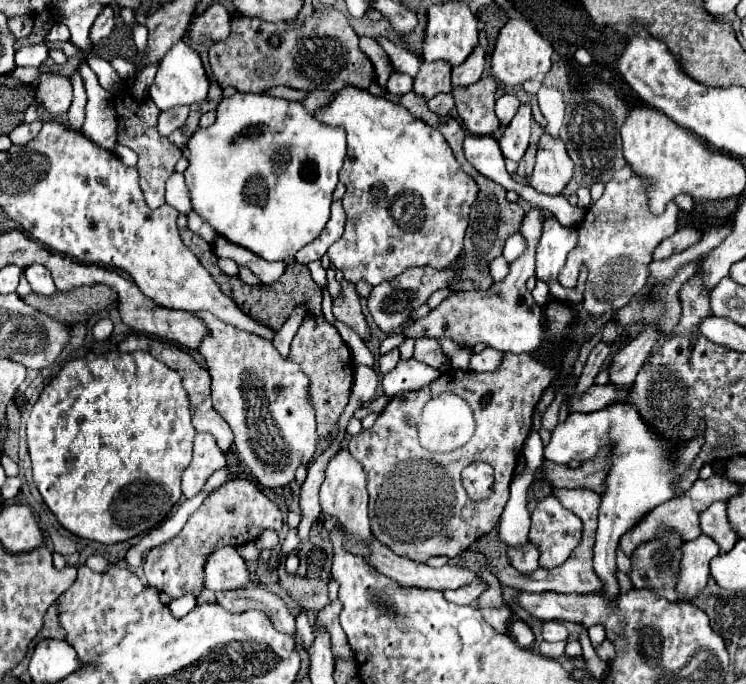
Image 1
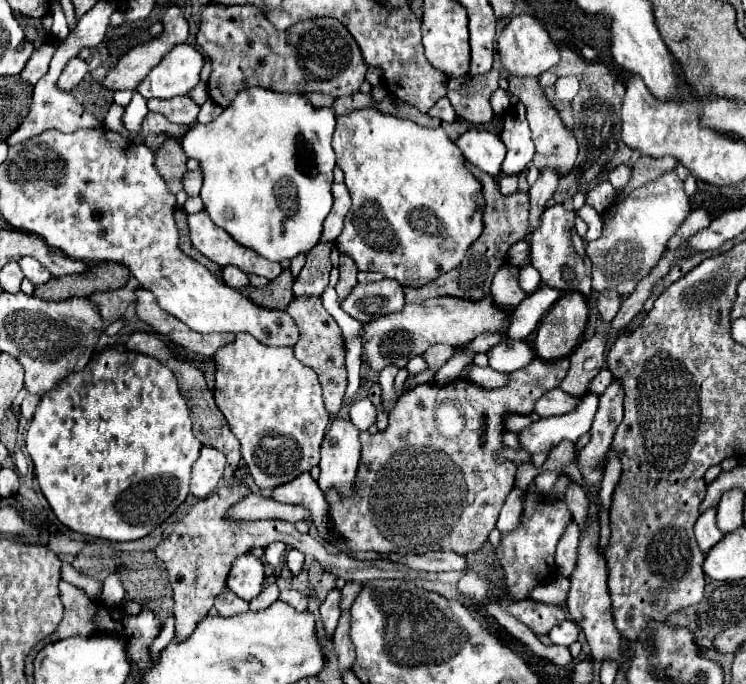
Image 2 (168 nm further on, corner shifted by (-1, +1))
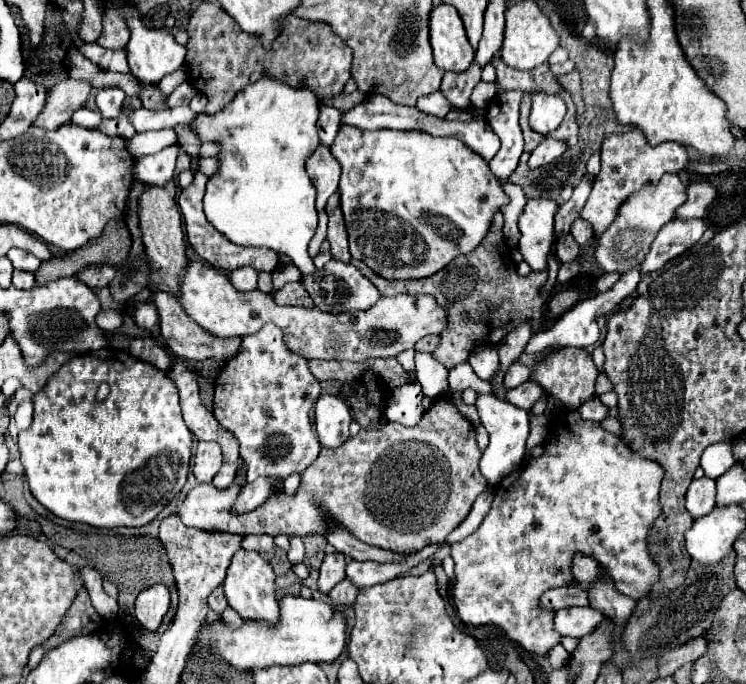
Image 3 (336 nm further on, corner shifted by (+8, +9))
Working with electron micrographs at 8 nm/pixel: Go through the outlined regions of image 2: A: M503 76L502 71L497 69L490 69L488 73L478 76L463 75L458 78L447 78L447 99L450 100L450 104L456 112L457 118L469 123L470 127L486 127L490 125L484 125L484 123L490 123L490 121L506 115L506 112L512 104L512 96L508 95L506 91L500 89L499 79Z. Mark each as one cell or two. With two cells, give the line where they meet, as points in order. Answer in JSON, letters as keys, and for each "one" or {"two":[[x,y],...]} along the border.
{"A":{"two":[[498,87],[491,94],[490,98],[490,104],[496,118]]}}

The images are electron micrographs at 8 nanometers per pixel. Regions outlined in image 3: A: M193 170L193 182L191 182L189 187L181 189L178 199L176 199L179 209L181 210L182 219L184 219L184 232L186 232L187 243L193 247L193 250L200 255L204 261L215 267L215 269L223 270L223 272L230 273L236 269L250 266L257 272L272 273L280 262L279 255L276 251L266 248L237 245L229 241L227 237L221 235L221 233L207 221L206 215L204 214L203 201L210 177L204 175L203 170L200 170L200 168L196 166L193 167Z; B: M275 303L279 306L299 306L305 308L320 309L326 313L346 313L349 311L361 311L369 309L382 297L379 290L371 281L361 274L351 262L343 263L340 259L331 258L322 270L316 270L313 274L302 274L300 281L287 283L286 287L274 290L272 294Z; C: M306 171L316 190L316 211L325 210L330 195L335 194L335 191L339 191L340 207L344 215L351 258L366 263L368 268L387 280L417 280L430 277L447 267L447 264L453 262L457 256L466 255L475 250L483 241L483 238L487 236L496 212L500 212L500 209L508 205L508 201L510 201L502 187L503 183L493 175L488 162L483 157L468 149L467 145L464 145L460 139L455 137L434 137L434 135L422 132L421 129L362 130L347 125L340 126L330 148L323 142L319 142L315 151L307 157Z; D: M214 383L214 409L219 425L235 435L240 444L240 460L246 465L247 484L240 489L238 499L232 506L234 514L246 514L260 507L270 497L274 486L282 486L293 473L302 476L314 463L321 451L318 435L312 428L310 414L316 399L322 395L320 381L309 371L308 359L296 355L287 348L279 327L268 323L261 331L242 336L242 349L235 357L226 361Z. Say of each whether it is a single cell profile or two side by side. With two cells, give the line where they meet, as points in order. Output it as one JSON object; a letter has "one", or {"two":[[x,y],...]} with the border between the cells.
{"A":"one","B":{"two":[[301,281],[302,286],[314,305]]},"C":{"two":[[330,148],[330,153],[340,166],[338,190]]},"D":{"two":[[247,482],[258,477],[278,479],[281,482]]}}

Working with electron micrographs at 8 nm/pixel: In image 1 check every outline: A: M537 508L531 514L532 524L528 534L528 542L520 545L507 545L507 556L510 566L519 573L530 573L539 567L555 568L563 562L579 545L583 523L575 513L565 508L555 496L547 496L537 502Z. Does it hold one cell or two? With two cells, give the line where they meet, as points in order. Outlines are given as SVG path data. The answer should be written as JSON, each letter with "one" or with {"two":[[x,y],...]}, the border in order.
{"A":{"two":[[528,541],[532,541],[538,548],[538,564],[540,566]]}}

